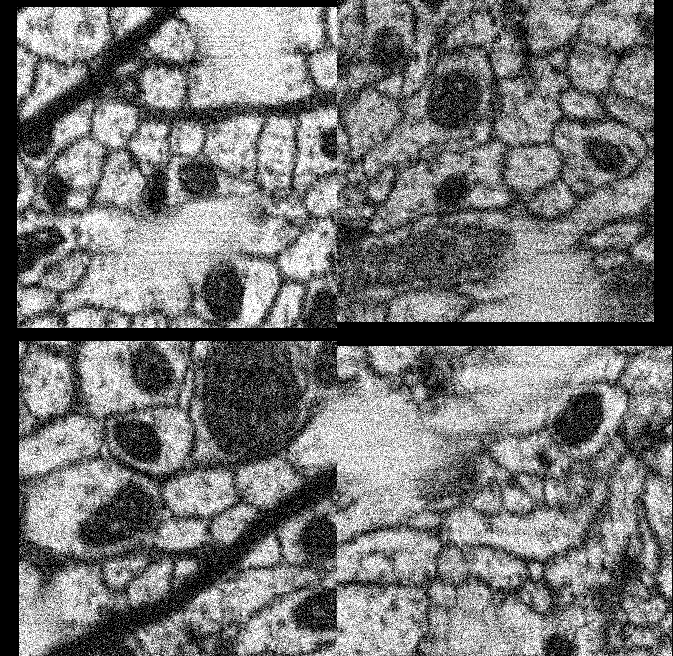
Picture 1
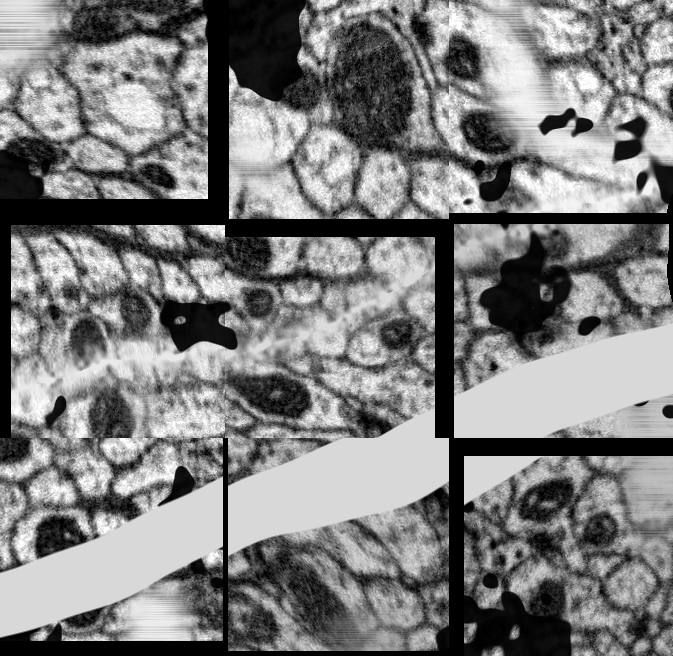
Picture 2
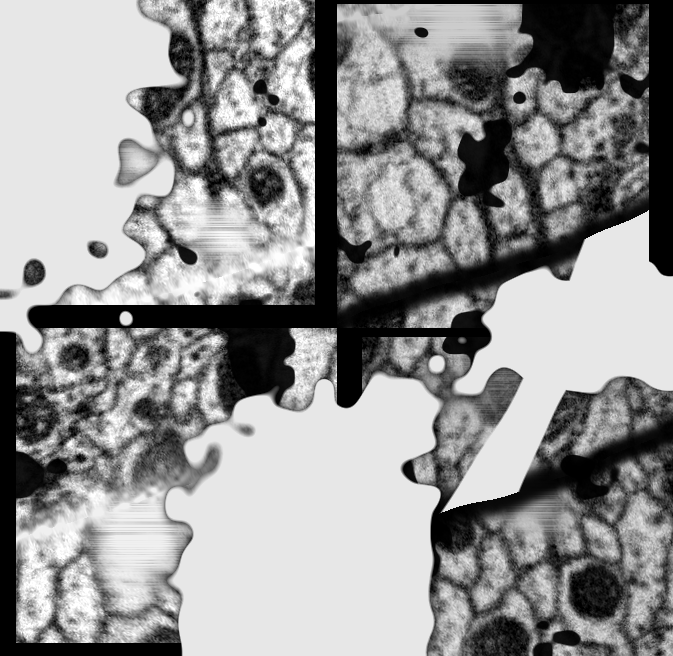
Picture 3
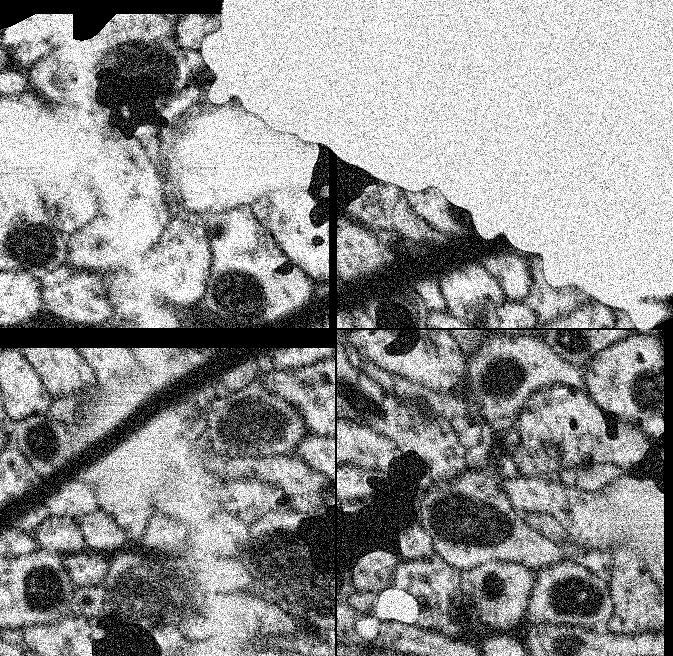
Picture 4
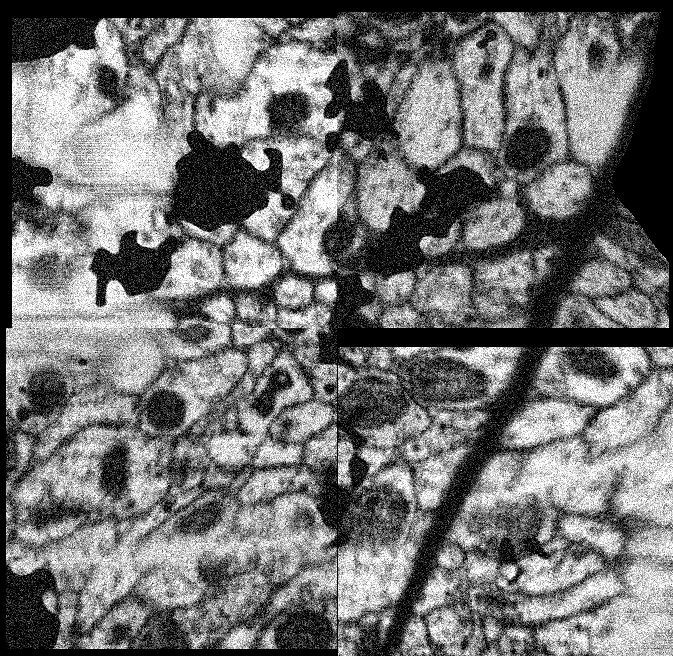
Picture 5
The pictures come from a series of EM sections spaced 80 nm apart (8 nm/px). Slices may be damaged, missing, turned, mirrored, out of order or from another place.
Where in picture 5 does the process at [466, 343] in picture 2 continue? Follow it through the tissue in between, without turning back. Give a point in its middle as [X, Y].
[136, 362]

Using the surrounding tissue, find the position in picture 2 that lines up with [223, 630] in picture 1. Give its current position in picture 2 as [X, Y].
[362, 405]

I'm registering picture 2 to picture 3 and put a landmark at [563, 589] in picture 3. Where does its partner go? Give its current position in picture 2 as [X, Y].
[59, 509]

